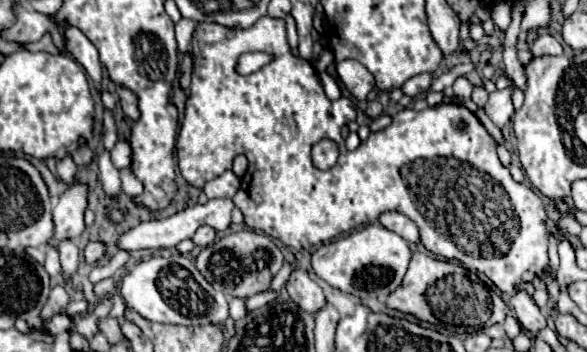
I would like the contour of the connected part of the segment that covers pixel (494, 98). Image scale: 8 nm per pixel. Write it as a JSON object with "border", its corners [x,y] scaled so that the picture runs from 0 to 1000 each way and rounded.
{"border":[[[869,250],[838,261],[835,278],[831,278],[831,290],[828,290],[828,301],[825,301],[825,318],[828,318],[828,330],[831,330],[848,364],[855,364],[859,352],[865,352],[865,341],[869,341],[872,324],[876,324],[872,284],[869,284]]]}

